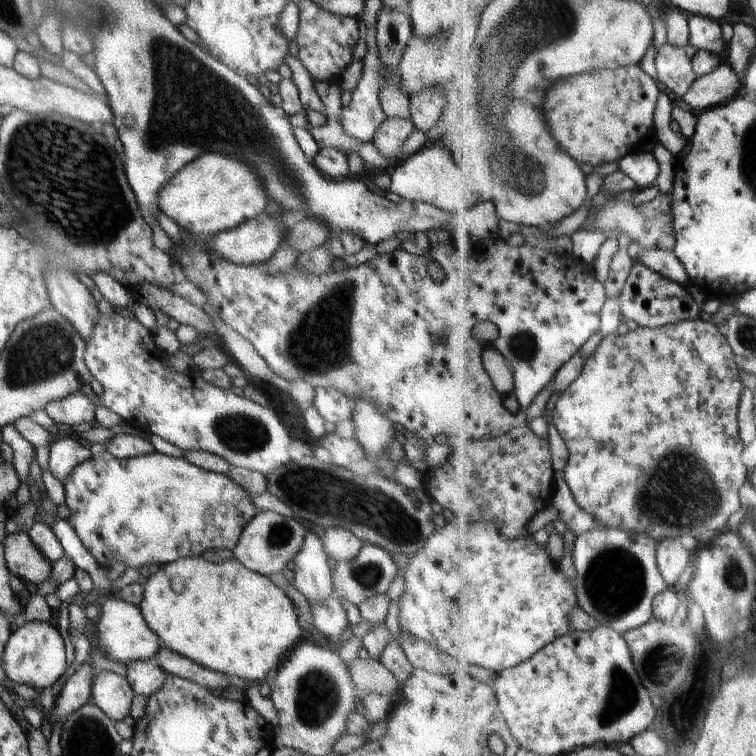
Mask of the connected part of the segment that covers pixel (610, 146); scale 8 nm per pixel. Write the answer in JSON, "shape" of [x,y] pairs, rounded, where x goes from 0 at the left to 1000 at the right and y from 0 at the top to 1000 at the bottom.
{"shape":[[[848,86],[815,93],[778,93],[728,114],[720,135],[722,161],[728,161],[728,172],[735,179],[741,193],[765,214],[788,221],[804,214],[821,213],[831,205],[849,201],[857,190],[857,183],[866,179],[866,156],[876,115],[873,107],[865,106]]]}

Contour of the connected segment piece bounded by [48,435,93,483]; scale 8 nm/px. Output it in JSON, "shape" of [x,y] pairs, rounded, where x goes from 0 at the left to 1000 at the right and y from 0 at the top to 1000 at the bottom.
{"shape":[[[82,575],[79,582],[69,586],[63,620],[74,635],[85,639],[101,615],[114,611],[122,602],[103,581]]]}

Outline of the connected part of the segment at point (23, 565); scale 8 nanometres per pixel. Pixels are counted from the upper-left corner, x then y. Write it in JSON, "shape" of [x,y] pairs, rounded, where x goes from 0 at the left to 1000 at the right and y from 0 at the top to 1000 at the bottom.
{"shape":[[[8,705],[3,725],[13,761],[21,761],[32,770],[42,770],[50,776],[66,766],[69,747],[48,728],[38,705]]]}

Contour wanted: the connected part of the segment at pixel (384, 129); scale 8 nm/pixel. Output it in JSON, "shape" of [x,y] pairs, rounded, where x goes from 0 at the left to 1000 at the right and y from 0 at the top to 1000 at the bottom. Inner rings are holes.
{"shape":[[[511,156],[500,167],[500,172],[495,176],[495,183],[491,188],[511,212],[528,210],[532,190],[548,172],[550,169],[544,157]]]}

